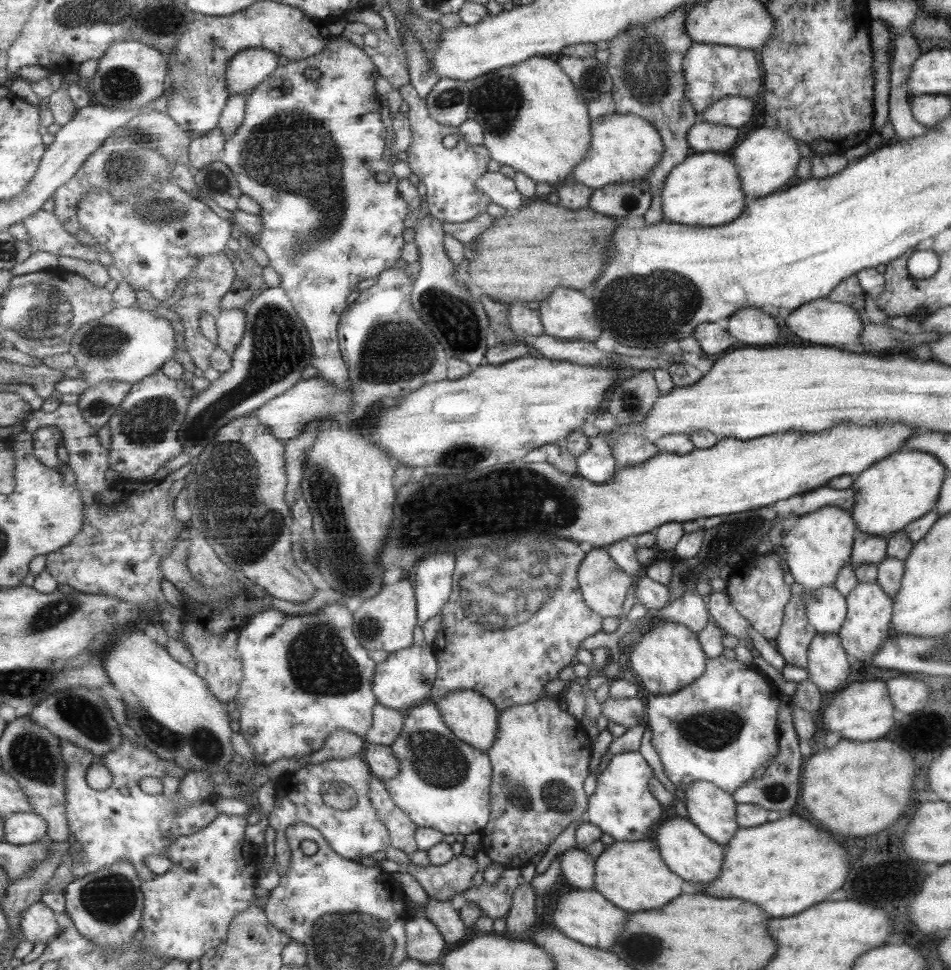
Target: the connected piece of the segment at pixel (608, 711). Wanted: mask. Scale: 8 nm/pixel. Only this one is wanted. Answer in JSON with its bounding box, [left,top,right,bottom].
[601,697,647,727]

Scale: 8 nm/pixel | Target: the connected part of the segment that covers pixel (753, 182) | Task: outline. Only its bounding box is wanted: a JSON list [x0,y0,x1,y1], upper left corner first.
[734,126,802,200]

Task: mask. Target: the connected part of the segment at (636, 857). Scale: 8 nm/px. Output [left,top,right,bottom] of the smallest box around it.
[595,838,684,912]

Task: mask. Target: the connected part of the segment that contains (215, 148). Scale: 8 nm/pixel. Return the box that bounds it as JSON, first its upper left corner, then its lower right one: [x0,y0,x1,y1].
[191,126,227,174]

